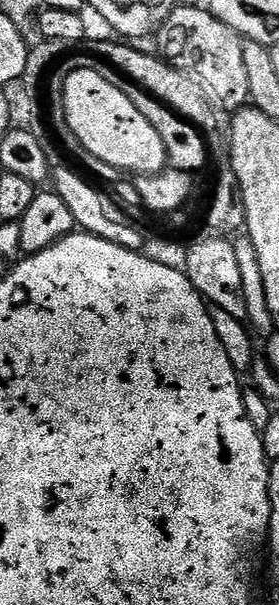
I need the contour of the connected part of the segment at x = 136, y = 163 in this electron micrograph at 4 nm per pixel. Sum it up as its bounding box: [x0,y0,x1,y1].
[63,69,168,176]

